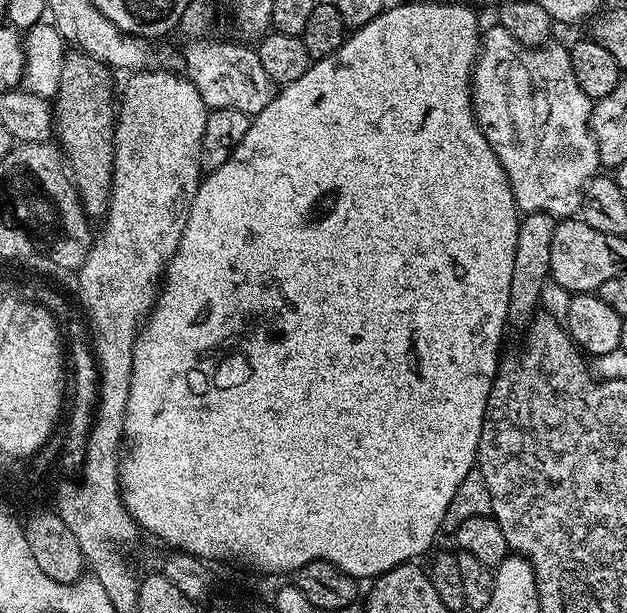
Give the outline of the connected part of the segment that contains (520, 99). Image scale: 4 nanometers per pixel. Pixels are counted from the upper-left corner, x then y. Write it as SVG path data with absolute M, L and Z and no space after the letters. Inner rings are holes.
M492 26L482 33L479 57L471 72L471 110L485 134L493 154L499 156L505 170L515 204L520 213L547 212L556 218L571 218L583 207L583 189L600 171L597 142L591 133L592 100L573 74L571 53L566 47L548 42L542 48L527 48L509 30Z

